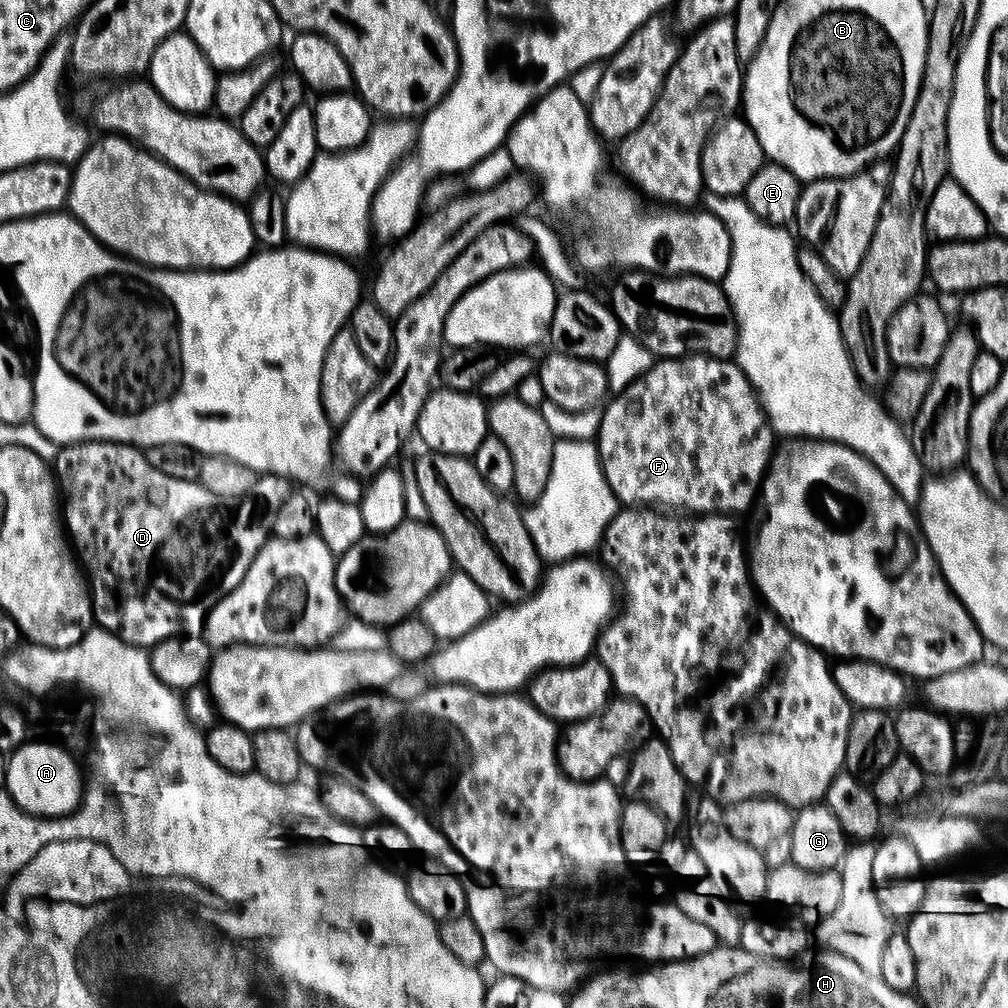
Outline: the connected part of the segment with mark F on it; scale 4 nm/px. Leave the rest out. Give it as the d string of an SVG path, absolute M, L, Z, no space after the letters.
M686 356L683 358L664 358L659 362L653 363L644 375L639 376L637 380L628 385L623 392L613 395L613 400L607 401L608 409L604 412L604 417L600 420L600 440L598 439L598 447L600 450L600 468L604 471L610 490L615 494L617 501L624 506L659 506L664 510L683 510L688 514L737 514L736 512L744 512L752 504L752 499L757 499L758 489L762 484L762 477L765 475L766 469L769 467L768 455L771 454L772 448L768 444L760 444L759 436L763 434L764 428L766 432L766 424L762 416L762 405L758 399L757 393L754 391L752 384L749 382L747 376L744 375L743 370L740 369L739 364L733 362L728 358L713 358L711 356Z

